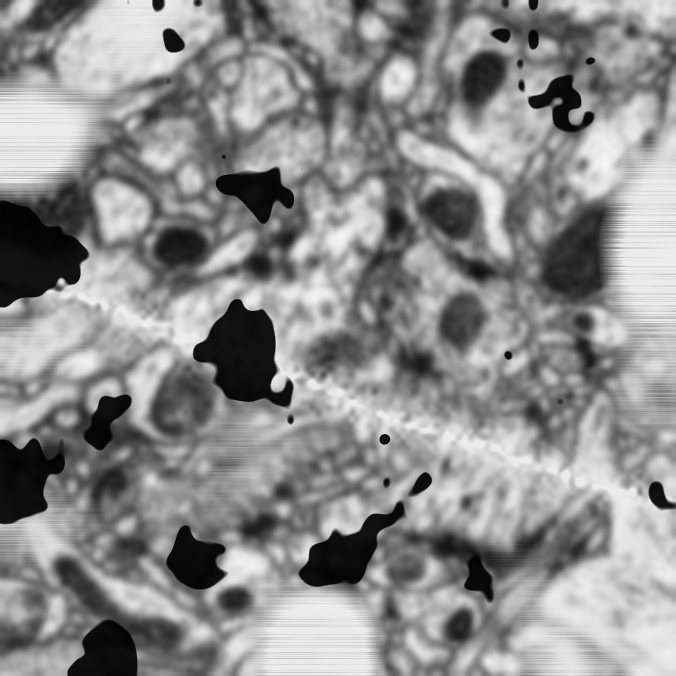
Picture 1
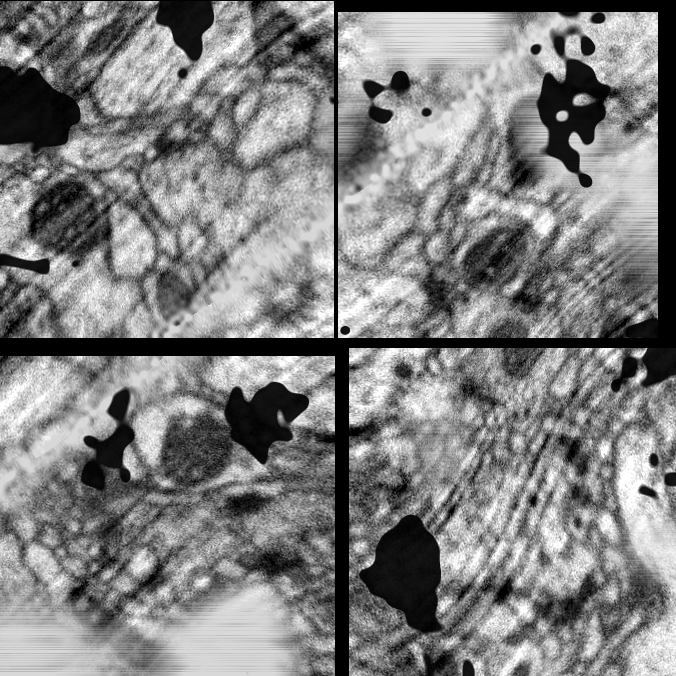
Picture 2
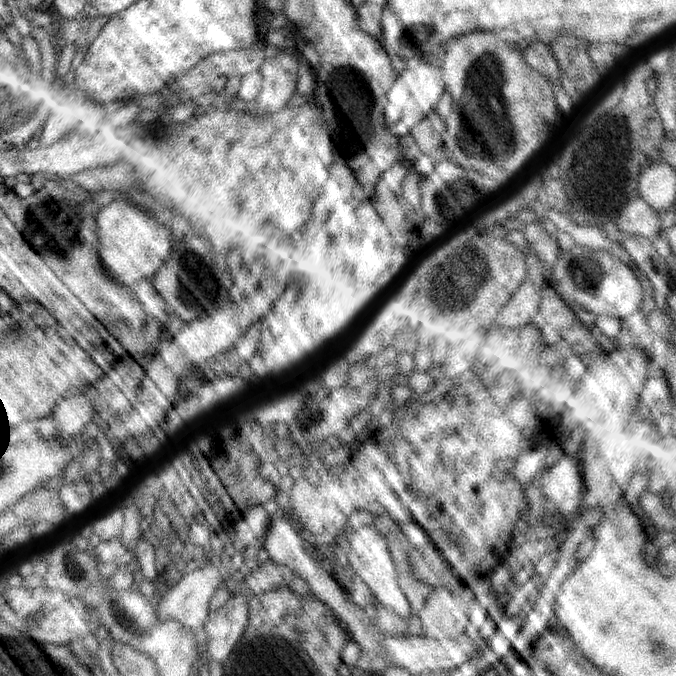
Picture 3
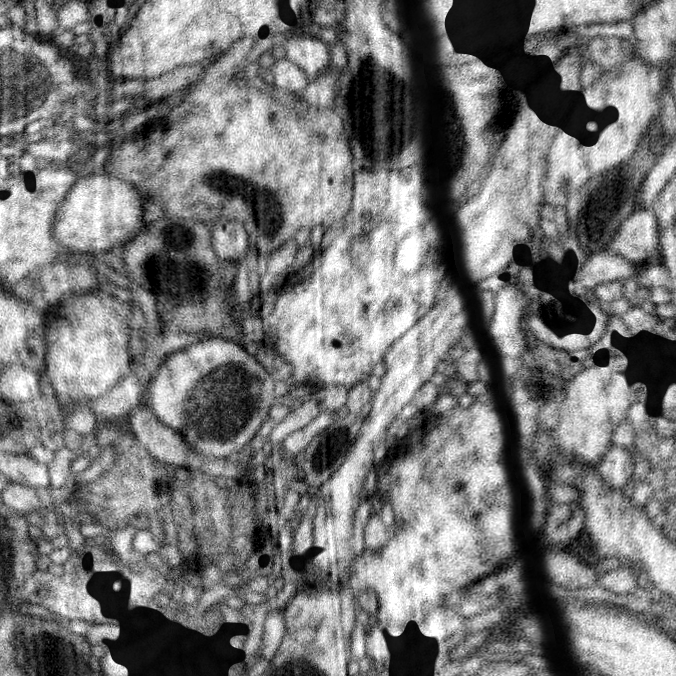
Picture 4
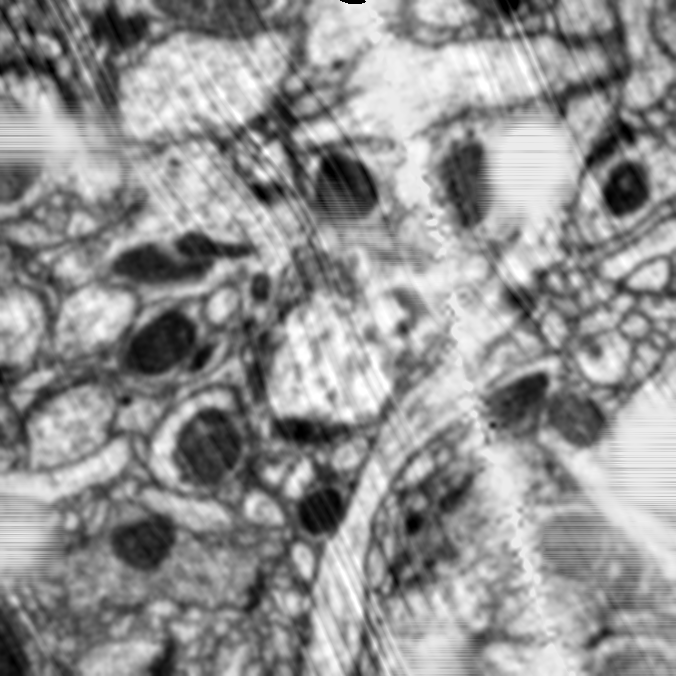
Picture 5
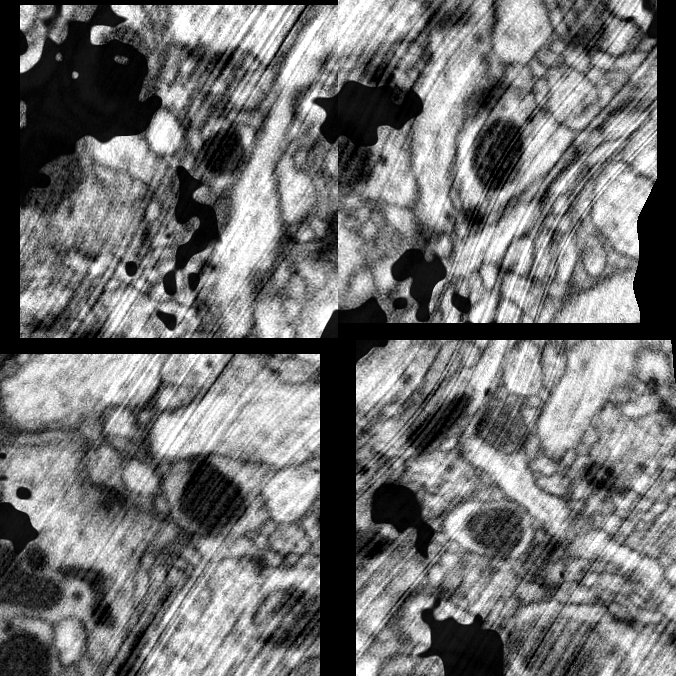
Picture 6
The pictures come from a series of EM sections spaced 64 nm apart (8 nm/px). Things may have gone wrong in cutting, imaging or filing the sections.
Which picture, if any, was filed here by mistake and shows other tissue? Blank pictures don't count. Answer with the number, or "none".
none

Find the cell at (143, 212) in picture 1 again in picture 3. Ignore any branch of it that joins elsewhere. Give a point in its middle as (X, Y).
(132, 245)

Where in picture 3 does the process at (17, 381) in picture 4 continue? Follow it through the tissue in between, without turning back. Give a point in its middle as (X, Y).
(73, 413)

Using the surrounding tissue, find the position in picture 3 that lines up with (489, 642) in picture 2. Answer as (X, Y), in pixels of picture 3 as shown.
(415, 582)

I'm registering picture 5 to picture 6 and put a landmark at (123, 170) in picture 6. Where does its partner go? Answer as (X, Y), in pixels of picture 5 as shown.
(218, 532)

